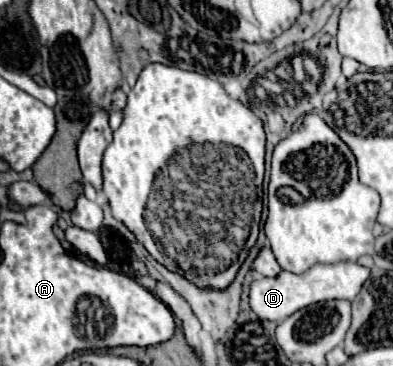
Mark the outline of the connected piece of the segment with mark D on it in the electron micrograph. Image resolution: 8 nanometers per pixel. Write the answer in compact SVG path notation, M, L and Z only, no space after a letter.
M337 262L337 264L317 264L313 268L309 268L303 274L291 274L291 272L281 272L277 278L261 278L255 280L251 284L251 294L249 294L249 304L253 308L253 312L261 318L261 320L275 320L275 322L283 322L285 318L289 318L289 314L295 314L297 310L315 304L315 302L323 302L323 300L337 300L337 298L345 298L345 300L353 300L361 286L367 282L371 270L357 264L357 262Z

